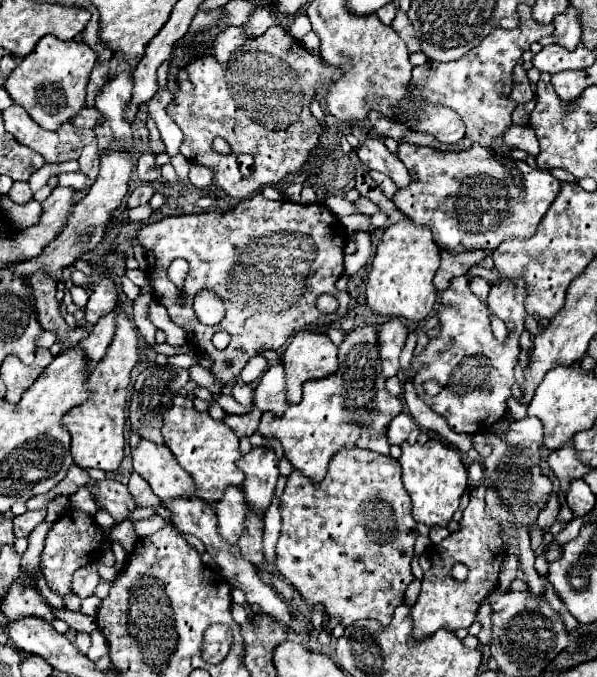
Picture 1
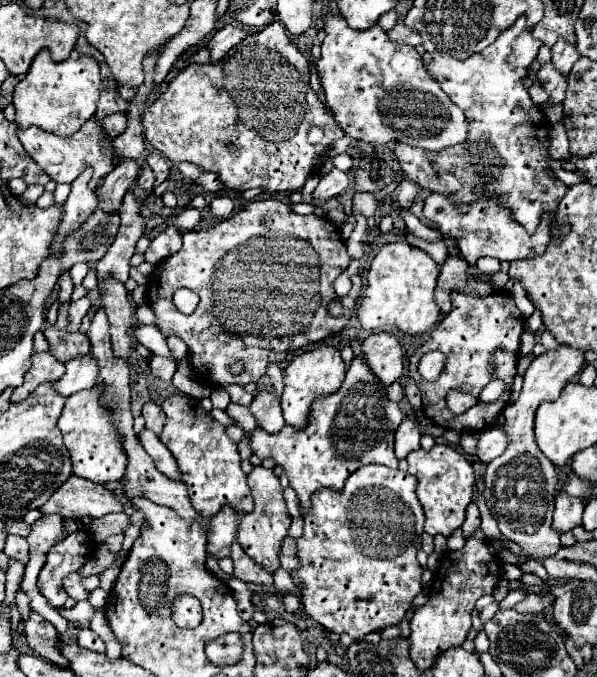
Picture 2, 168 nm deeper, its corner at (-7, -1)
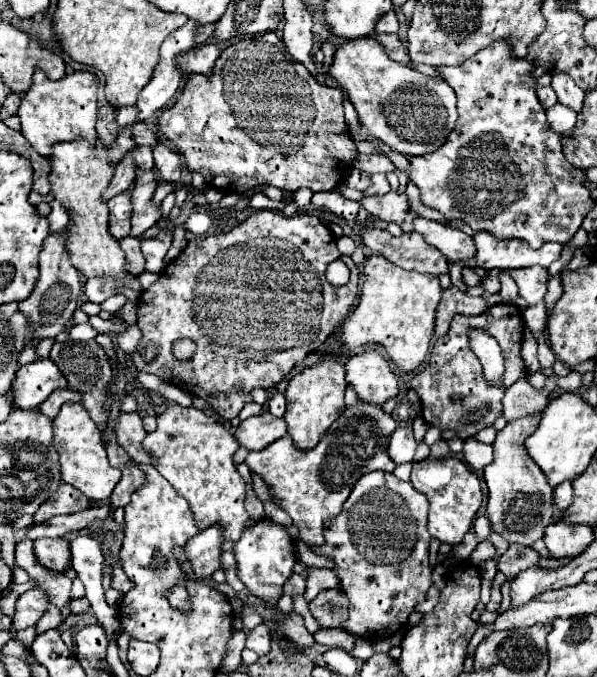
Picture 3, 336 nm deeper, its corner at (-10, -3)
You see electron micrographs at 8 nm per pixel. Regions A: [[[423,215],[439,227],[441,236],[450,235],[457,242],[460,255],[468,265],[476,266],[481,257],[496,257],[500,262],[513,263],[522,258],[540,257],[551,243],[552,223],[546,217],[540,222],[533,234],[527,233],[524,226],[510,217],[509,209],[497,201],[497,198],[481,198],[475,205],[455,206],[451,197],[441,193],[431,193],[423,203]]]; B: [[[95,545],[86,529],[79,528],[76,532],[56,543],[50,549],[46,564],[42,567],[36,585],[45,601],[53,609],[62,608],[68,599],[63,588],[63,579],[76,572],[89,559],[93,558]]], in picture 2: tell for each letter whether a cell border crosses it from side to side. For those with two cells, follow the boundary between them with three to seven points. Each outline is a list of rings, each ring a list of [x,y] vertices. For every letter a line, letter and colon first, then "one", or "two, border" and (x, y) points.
A: one
B: one

